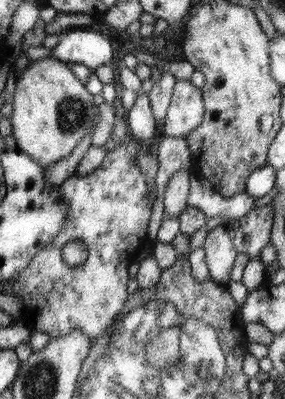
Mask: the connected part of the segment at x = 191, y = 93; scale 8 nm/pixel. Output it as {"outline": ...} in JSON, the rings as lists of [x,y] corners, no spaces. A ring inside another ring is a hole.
{"outline":[[[186,80],[176,82],[171,104],[162,122],[166,136],[184,136],[203,124],[205,113],[203,91]]]}

